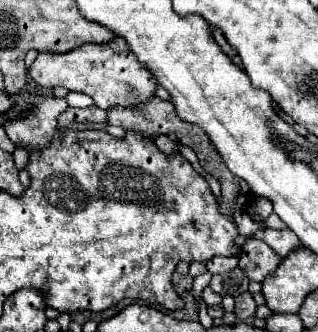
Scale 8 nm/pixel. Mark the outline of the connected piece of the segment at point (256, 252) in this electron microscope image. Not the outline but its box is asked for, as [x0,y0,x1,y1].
[238,238,282,282]

